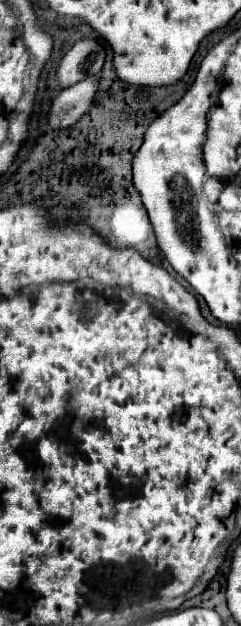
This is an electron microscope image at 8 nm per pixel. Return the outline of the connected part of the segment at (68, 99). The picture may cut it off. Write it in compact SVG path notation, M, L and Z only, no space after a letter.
M99 75L83 79L81 83L61 91L61 95L53 101L49 113L49 125L53 129L71 127L85 111L91 109L97 91L99 91Z

